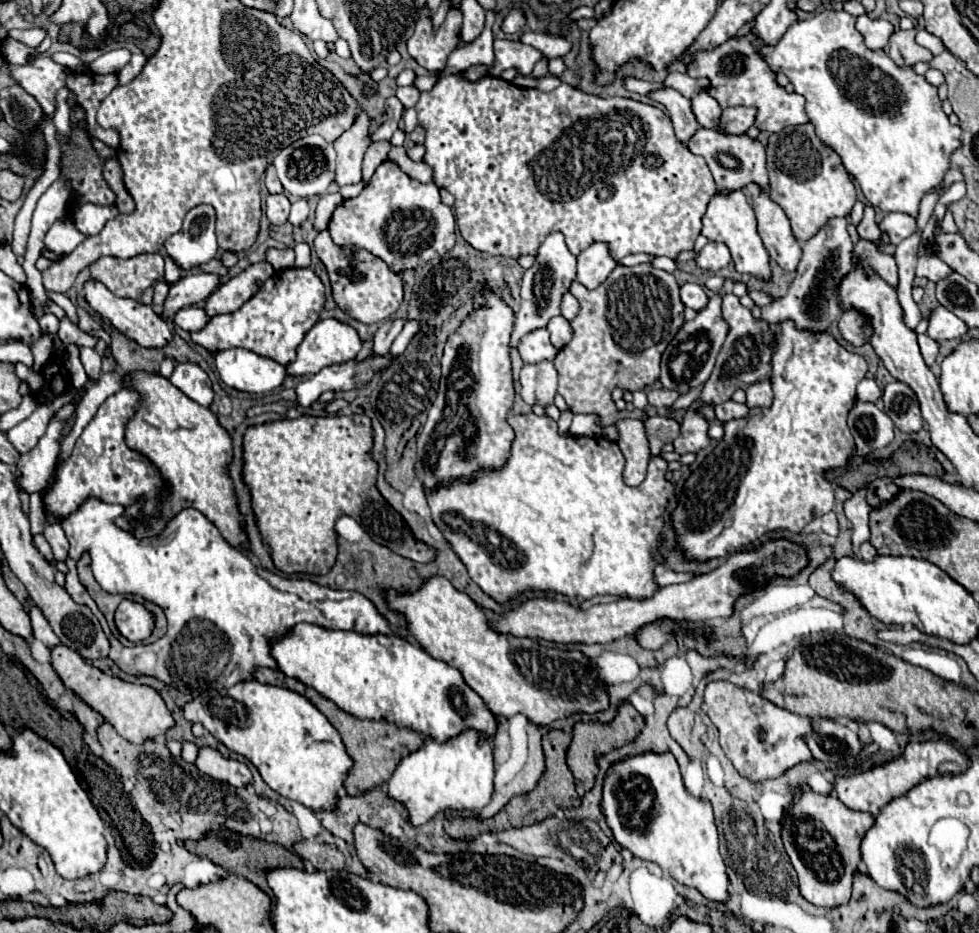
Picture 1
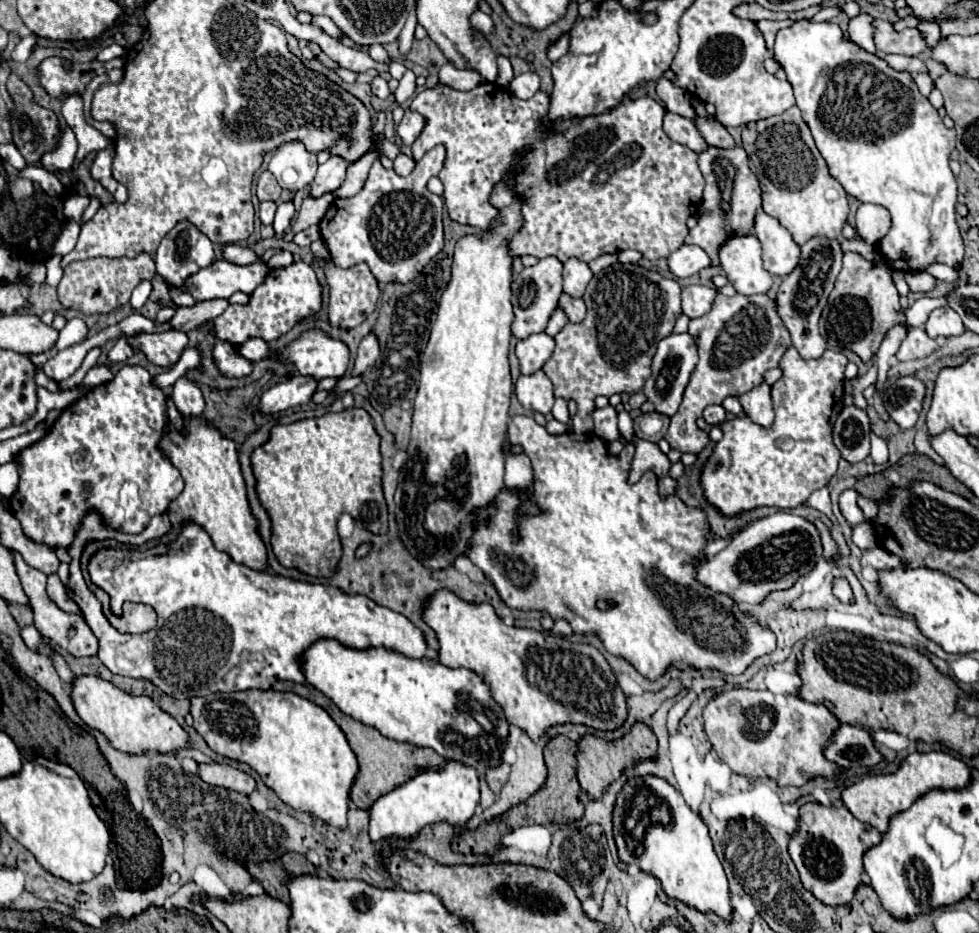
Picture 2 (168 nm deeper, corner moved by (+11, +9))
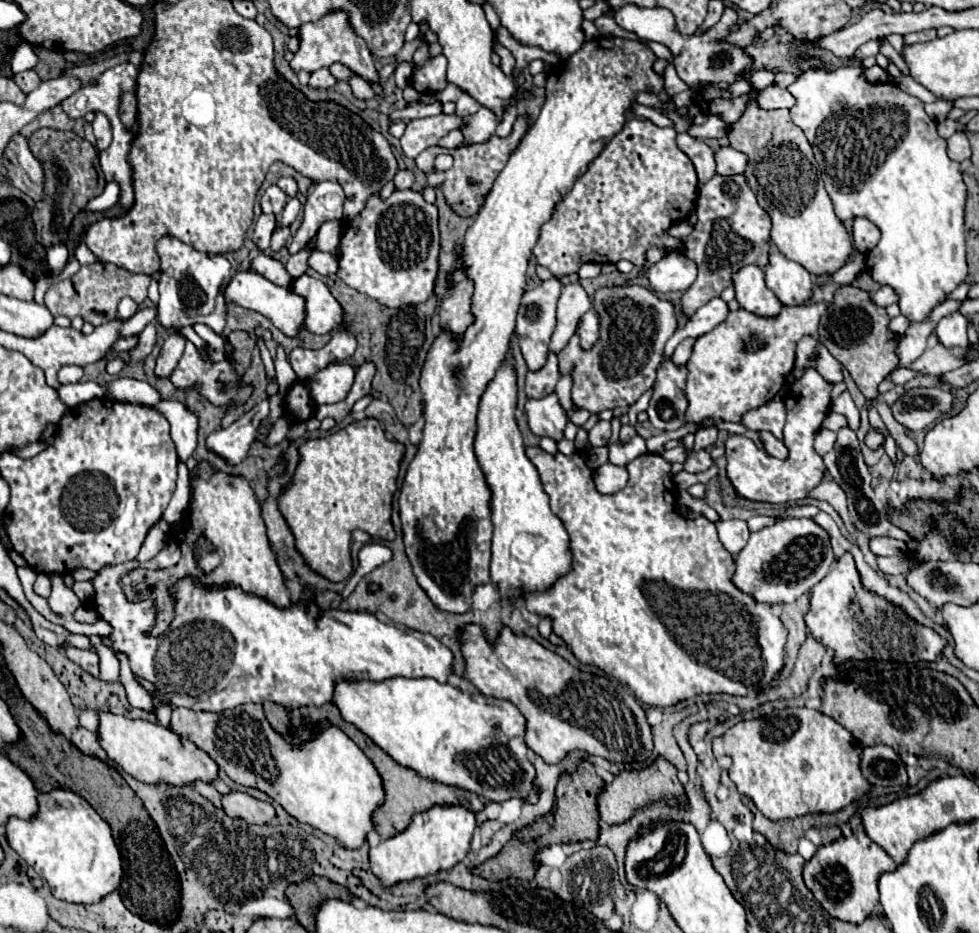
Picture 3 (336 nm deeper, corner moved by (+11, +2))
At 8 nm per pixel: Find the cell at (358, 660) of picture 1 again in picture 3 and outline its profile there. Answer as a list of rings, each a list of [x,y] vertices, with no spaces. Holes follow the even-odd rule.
[[[346,678],[334,684],[332,704],[338,706],[342,718],[362,730],[376,746],[390,754],[398,764],[428,776],[430,780],[440,780],[444,784],[460,786],[464,790],[476,792],[484,800],[504,802],[512,796],[528,798],[536,802],[536,788],[532,786],[534,768],[526,758],[524,744],[524,716],[520,710],[508,702],[494,696],[484,696],[480,692],[464,692],[450,684],[442,684],[434,678],[386,678],[380,682]]]

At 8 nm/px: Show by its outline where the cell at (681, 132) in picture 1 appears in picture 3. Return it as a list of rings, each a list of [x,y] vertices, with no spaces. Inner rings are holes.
[[[678,134],[676,136],[678,148],[692,160],[698,172],[698,184],[704,184],[704,180],[710,180],[716,174],[716,164],[714,164],[714,150],[702,142],[696,140],[688,134]]]

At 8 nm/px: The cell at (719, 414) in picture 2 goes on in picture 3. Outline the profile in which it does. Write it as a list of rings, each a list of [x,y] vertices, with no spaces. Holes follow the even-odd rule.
[[[708,426],[708,428],[702,428],[696,432],[696,442],[694,442],[694,448],[696,450],[708,450],[718,438],[718,430],[714,426]]]

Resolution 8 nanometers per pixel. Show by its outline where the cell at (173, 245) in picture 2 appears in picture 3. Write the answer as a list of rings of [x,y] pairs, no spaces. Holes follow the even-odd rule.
[[[164,236],[156,244],[162,268],[160,268],[160,302],[158,302],[158,322],[166,330],[178,330],[178,326],[192,326],[194,322],[208,324],[214,332],[222,332],[224,326],[224,306],[222,288],[230,280],[230,262],[224,256],[198,252],[190,244],[178,238]]]

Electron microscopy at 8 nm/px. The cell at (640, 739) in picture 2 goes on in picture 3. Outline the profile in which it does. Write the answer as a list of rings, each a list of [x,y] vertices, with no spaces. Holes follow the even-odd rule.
[[[658,756],[648,768],[642,770],[622,770],[612,784],[604,784],[604,788],[598,792],[598,814],[606,824],[618,824],[620,820],[626,820],[632,810],[638,806],[644,806],[652,800],[686,800],[682,794],[682,782],[678,778],[678,770],[662,756]]]

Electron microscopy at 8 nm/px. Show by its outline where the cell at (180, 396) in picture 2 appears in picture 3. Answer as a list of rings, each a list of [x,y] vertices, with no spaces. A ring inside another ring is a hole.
[[[170,400],[170,406],[158,406],[158,410],[170,422],[170,434],[178,450],[178,458],[186,462],[190,454],[196,450],[196,436],[198,436],[198,416],[188,410],[182,402]]]

